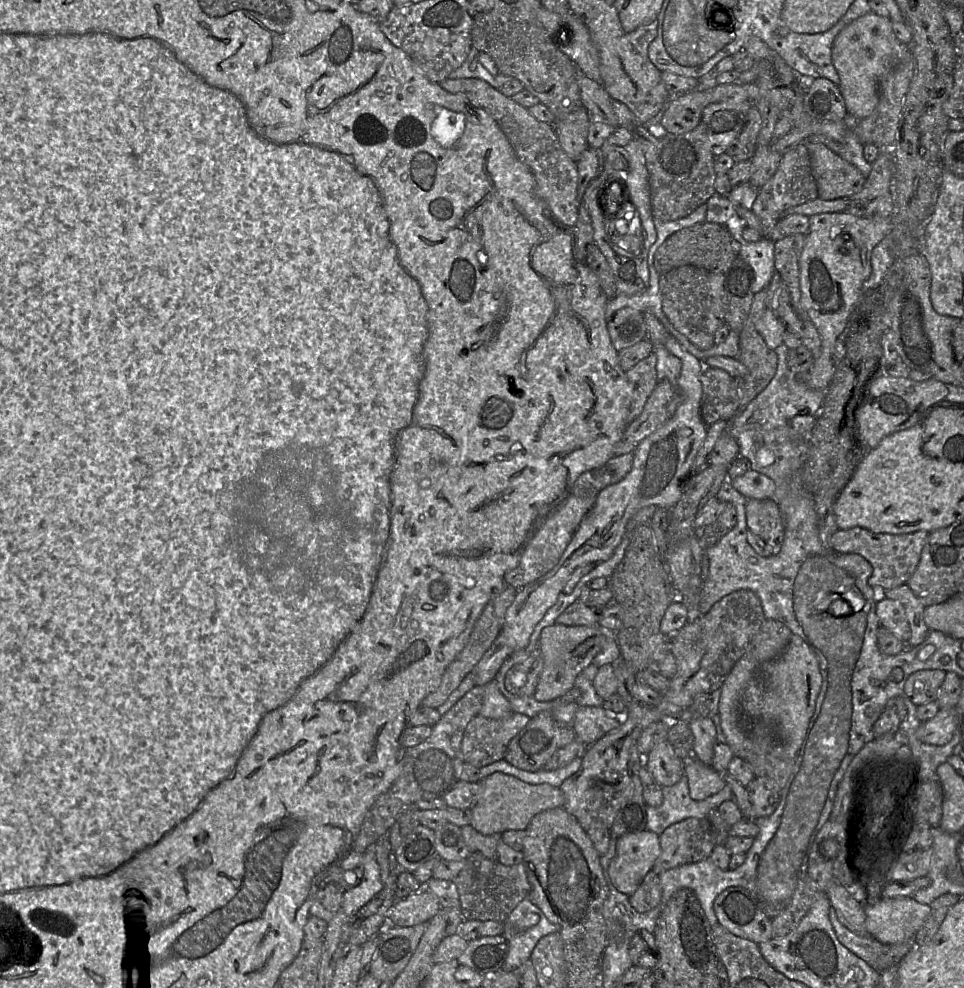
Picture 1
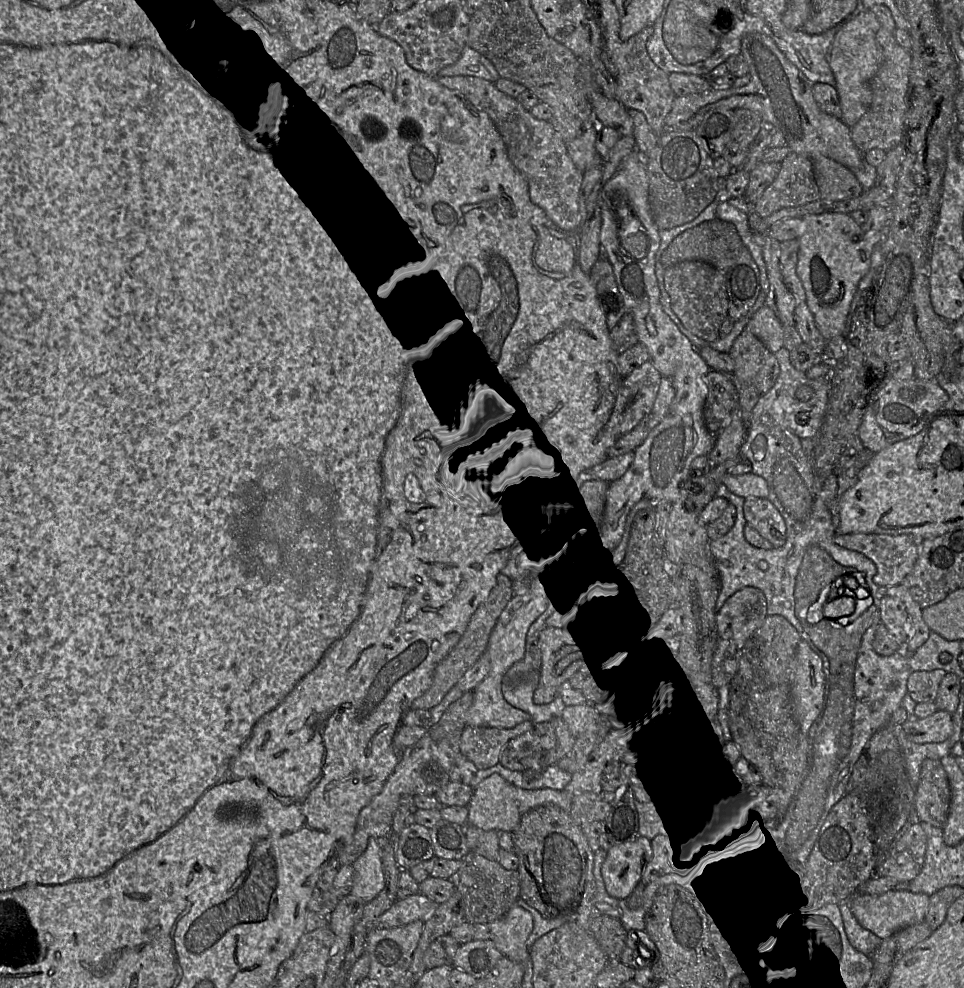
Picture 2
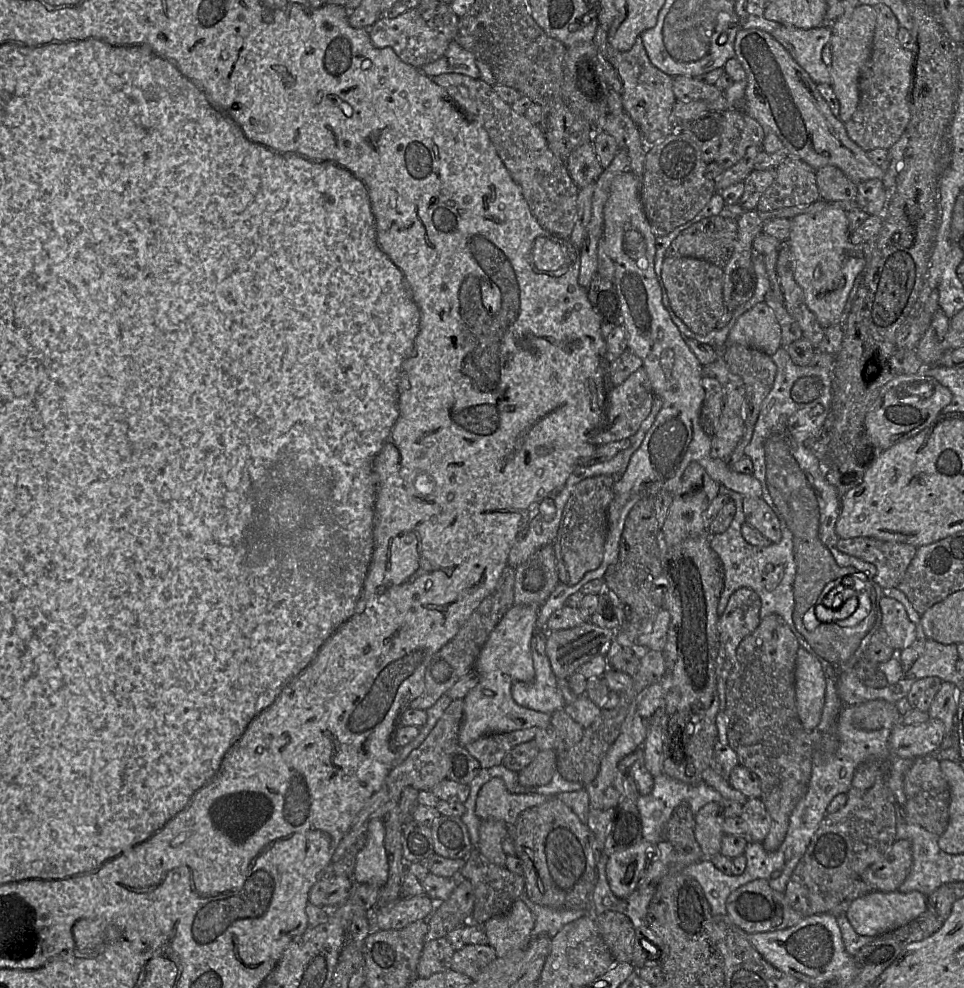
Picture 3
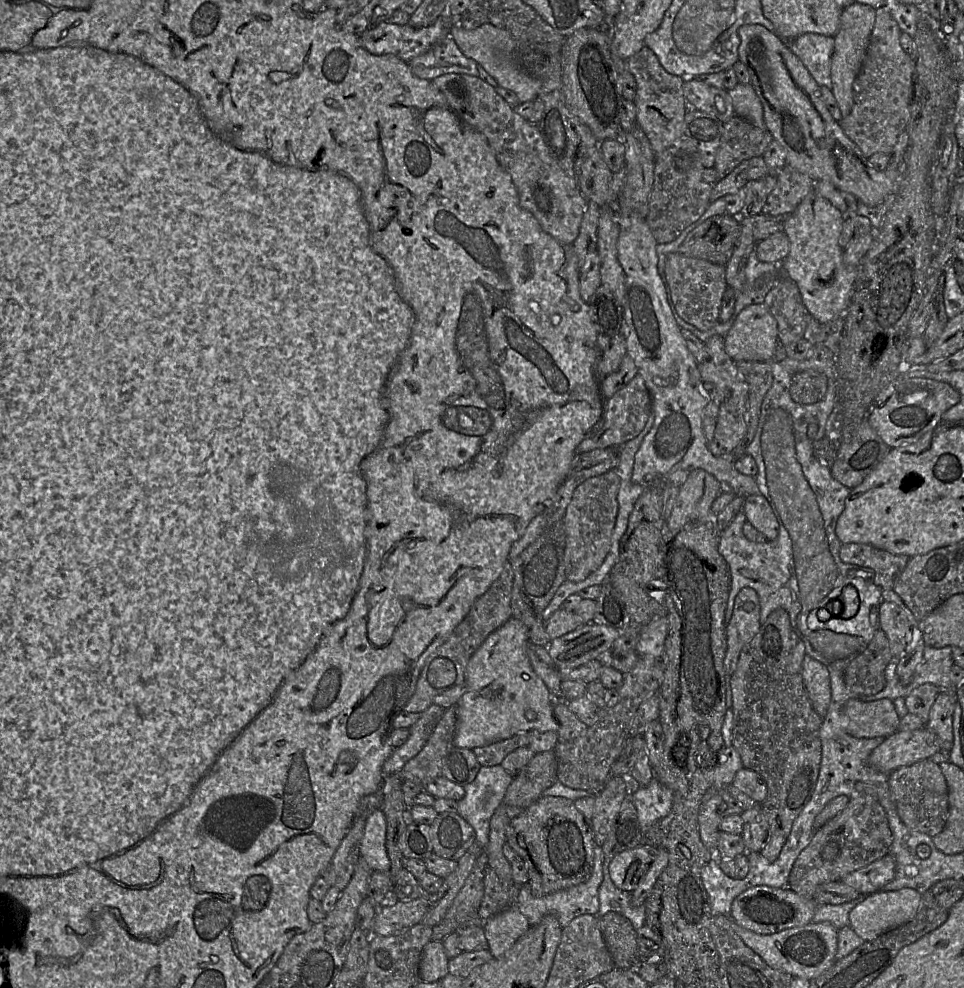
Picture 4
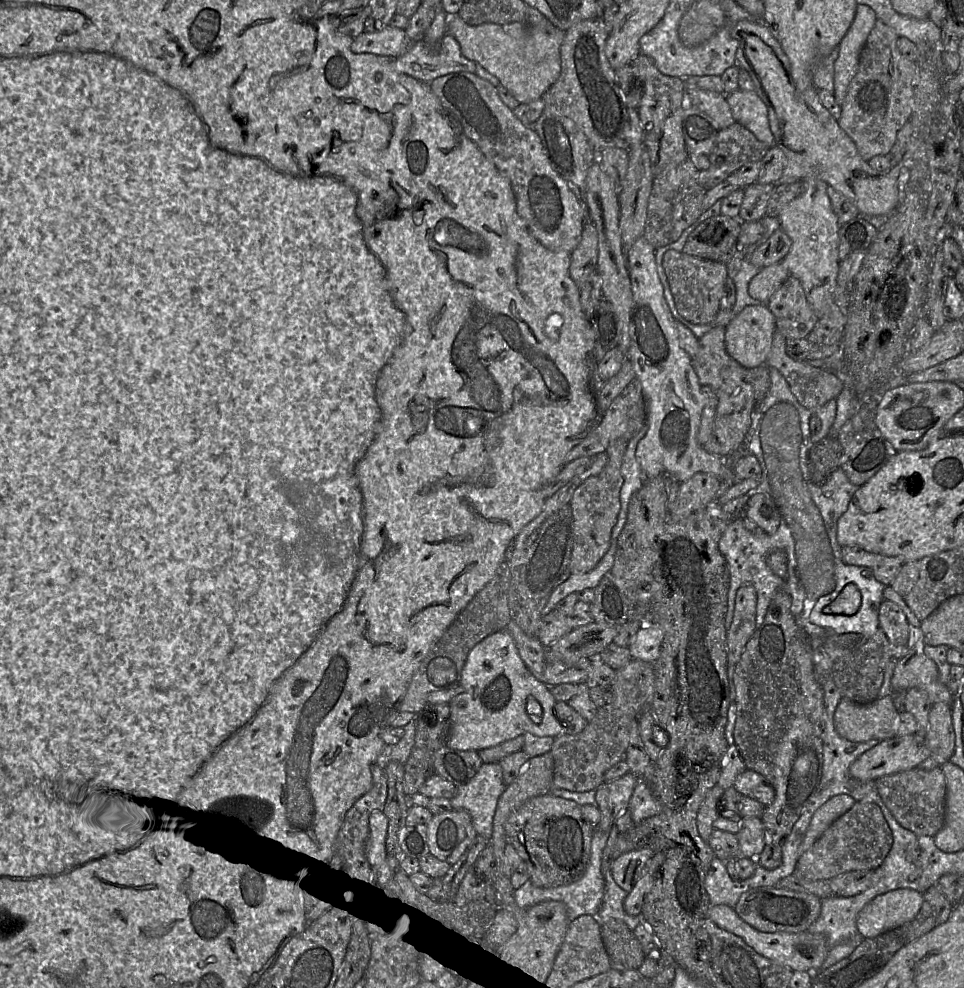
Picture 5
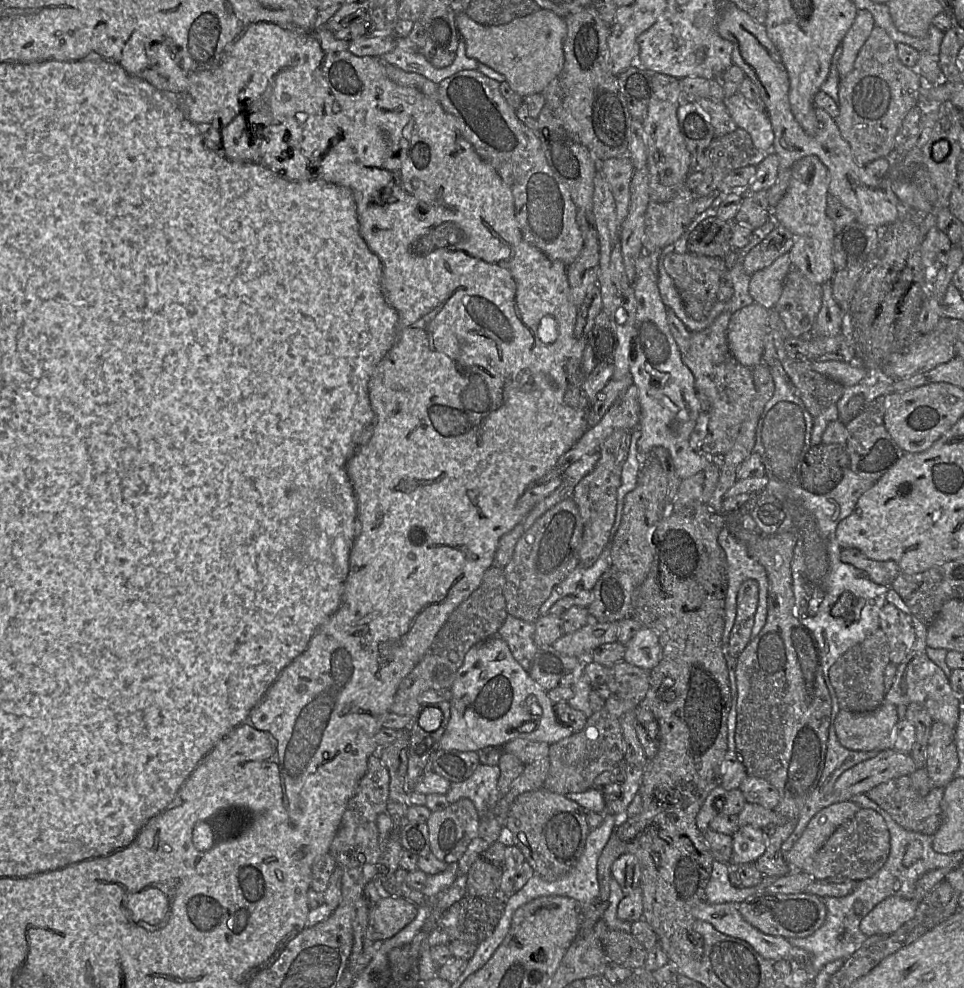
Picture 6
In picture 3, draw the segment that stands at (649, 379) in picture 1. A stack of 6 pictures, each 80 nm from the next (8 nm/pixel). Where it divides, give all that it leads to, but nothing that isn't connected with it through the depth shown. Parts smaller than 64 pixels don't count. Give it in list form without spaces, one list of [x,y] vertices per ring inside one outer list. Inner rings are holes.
[[[642,366],[623,383],[612,388],[607,397],[605,425],[591,438],[591,443],[601,446],[610,442],[630,438],[637,433],[641,423],[651,412],[654,391],[645,368]]]

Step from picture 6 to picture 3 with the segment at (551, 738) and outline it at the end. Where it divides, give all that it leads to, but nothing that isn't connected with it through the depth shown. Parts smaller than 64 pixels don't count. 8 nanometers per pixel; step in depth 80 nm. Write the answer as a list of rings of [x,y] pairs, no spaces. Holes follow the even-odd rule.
[[[513,605],[492,630],[482,647],[474,669],[479,674],[479,683],[464,697],[464,719],[459,731],[459,744],[465,746],[482,736],[495,733],[507,733],[531,727],[545,728],[551,725],[551,715],[519,706],[511,695],[515,682],[530,683],[535,679],[531,640],[536,633],[536,622],[541,606]]]

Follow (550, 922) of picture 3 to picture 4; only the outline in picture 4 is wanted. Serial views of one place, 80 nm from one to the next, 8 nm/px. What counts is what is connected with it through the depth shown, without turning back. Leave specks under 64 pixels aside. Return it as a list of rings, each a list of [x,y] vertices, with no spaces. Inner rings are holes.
[[[595,846],[594,866],[590,878],[576,886],[560,890],[545,896],[536,897],[532,894],[528,884],[520,887],[516,905],[522,914],[526,916],[530,926],[537,925],[547,915],[556,916],[561,927],[565,927],[577,916],[583,914],[597,915],[599,911],[599,887],[603,880],[603,852],[602,846]]]

